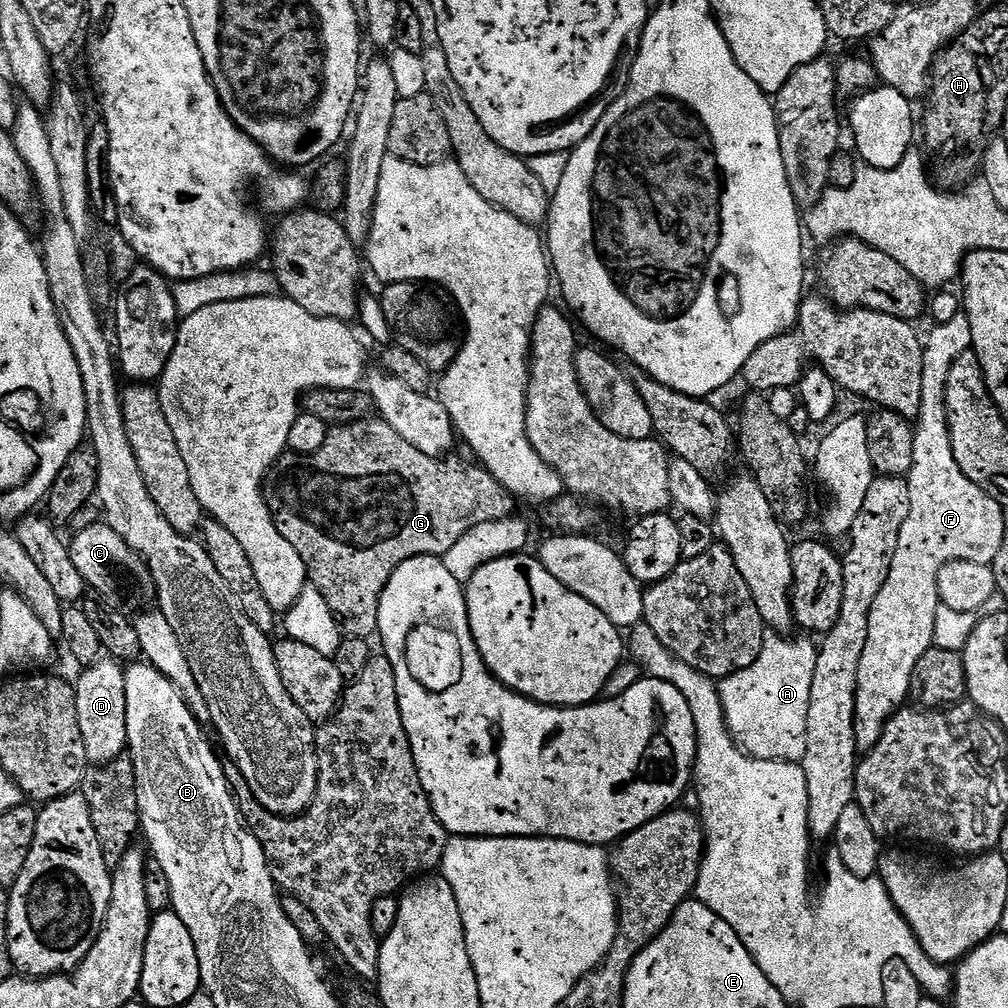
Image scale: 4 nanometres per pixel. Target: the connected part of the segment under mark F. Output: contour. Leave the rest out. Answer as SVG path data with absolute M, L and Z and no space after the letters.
M961 310L956 318L936 324L933 329L926 336L924 346L922 406L920 416L914 421L914 462L906 477L910 490L910 514L906 514L906 522L902 522L902 534L898 534L898 550L894 550L890 574L886 574L886 583L882 590L878 590L878 598L874 598L874 606L870 610L870 634L866 638L866 650L862 650L862 666L858 666L855 730L856 747L861 753L871 752L878 738L882 738L882 730L886 730L886 722L890 722L892 715L905 707L912 690L914 666L918 666L918 658L934 646L934 617L942 606L938 594L938 574L942 566L959 560L990 566L998 558L998 550L1002 550L1002 542L1006 538L1006 518L1002 514L1002 506L994 502L986 490L962 474L950 440L946 382L950 378L950 366L972 351L970 318Z

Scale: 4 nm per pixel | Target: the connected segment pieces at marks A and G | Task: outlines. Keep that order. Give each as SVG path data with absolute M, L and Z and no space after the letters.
M784 634L765 635L758 662L754 662L754 666L746 666L746 670L724 677L718 687L724 707L724 724L735 744L759 760L785 760L795 764L803 761L806 754L806 714L810 710L810 686L814 682L818 648L808 640L788 639L792 638Z
M379 418L359 420L333 427L322 450L297 456L285 454L277 460L264 481L268 509L280 525L282 538L298 550L308 567L311 587L326 598L330 610L339 618L343 635L372 638L378 632L378 606L390 574L410 558L444 557L446 550L474 526L506 520L518 507L516 497L507 492L479 463L440 459L410 446L394 426Z

